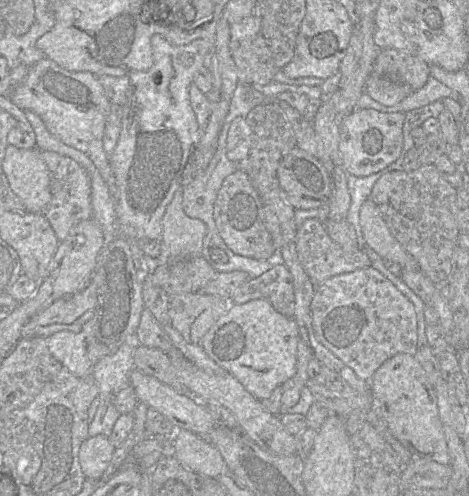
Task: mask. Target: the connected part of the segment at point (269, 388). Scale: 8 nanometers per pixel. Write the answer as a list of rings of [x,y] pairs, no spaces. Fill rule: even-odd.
[[[255,299],[244,304],[232,304],[231,308],[221,316],[217,322],[210,328],[201,341],[201,345],[206,354],[216,362],[216,364],[225,372],[232,374],[244,387],[258,400],[269,398],[278,386],[282,386],[296,372],[297,363],[297,346],[300,339],[299,327],[294,318],[288,318],[277,310],[265,299]]]

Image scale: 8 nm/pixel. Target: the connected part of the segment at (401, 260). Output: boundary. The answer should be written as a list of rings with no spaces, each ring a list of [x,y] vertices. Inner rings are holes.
[[[369,198],[360,208],[359,223],[366,243],[381,258],[398,263],[407,270],[418,270],[415,259],[394,238],[378,206]]]

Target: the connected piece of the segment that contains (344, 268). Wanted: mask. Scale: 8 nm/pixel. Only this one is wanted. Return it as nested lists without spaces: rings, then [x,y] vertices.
[[[316,218],[306,219],[297,227],[296,251],[302,267],[315,286],[332,276],[371,266],[368,256],[359,248],[345,250],[335,243],[330,238],[325,223]]]

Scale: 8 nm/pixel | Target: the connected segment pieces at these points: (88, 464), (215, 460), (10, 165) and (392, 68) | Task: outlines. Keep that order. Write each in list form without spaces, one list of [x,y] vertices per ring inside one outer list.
[[[109,437],[87,438],[79,450],[79,462],[86,480],[99,480],[105,473],[115,451]]]
[[[182,429],[173,436],[172,445],[174,457],[193,472],[215,479],[228,472],[220,451],[209,439]]]
[[[8,145],[2,167],[12,191],[23,202],[26,211],[43,214],[51,200],[49,170],[37,147],[21,149]]]
[[[382,49],[375,58],[371,74],[405,84],[412,91],[417,91],[427,82],[430,66],[418,57],[405,52]]]

